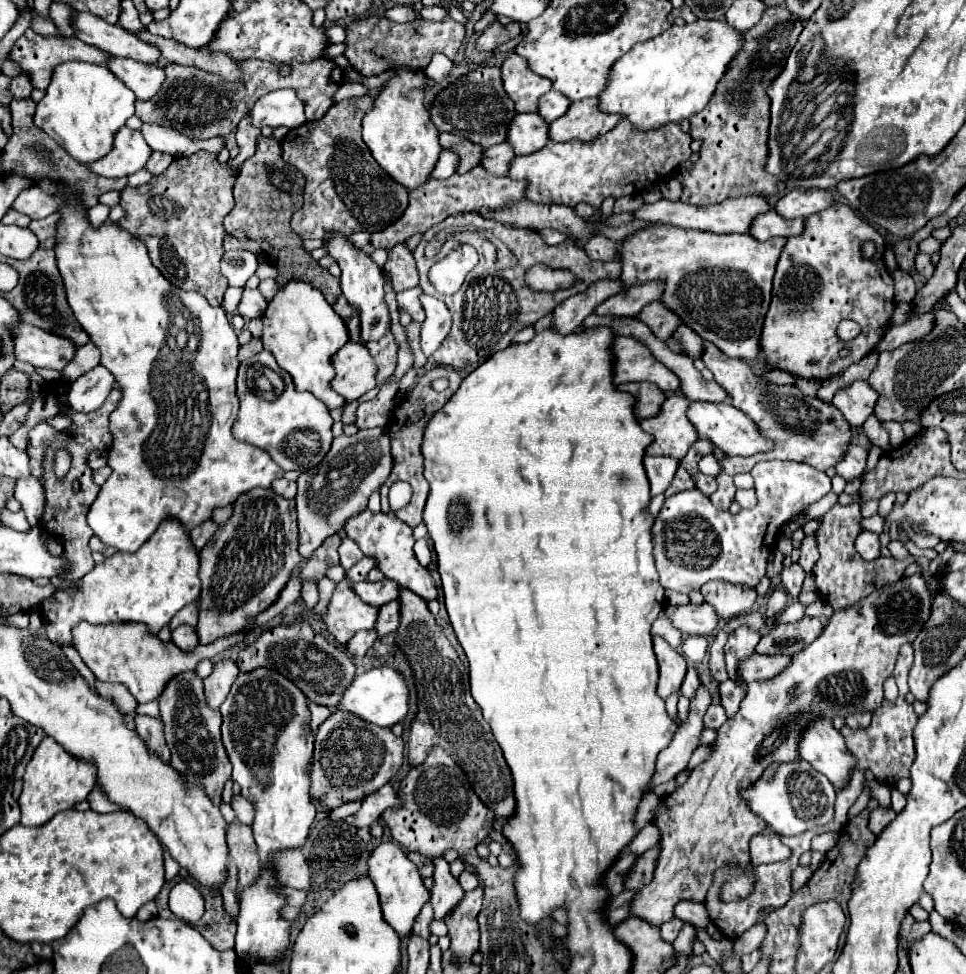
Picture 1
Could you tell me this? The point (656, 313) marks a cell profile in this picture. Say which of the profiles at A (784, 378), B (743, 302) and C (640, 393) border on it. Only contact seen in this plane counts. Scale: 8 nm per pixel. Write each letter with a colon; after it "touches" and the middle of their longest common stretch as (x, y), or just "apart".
A: apart
B: touches (671, 310)
C: apart

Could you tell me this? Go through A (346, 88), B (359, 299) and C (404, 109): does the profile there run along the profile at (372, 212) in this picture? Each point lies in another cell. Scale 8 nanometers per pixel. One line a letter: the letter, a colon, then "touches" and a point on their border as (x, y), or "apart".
A: touches (351, 98)
B: touches (336, 235)
C: touches (373, 155)

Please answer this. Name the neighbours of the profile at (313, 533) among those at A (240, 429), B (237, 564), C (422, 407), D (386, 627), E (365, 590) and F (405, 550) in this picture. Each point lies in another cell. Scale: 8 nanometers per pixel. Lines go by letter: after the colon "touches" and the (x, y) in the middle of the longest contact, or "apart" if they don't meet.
A: touches (323, 457)
B: touches (298, 535)
C: touches (392, 464)
D: apart
E: apart
F: touches (353, 516)

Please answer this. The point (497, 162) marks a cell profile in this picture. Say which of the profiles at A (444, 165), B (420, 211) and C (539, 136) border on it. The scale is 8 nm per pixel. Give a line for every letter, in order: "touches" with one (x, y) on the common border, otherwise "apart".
A: apart
B: touches (491, 172)
C: touches (511, 146)

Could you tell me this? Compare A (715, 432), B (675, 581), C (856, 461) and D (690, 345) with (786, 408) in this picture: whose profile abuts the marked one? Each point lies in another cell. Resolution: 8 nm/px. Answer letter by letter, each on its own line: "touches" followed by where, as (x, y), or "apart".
A: touches (757, 430)
B: touches (789, 460)
C: touches (844, 453)
D: touches (703, 349)

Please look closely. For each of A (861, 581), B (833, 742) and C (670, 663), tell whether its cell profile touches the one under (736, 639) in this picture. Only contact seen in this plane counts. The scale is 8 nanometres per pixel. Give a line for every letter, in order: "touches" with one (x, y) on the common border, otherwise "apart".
A: apart
B: apart
C: apart

